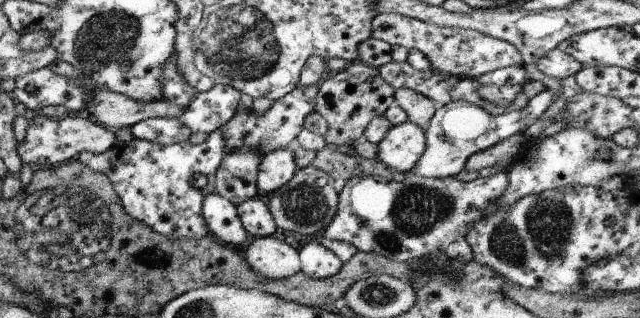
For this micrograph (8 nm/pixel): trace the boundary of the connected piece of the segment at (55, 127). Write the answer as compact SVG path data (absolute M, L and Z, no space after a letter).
M38 115L29 121L26 139L24 139L24 143L16 145L16 151L18 151L22 163L39 167L70 161L74 155L82 152L104 153L116 143L118 141L113 136L113 130L103 126L92 117L50 118Z

